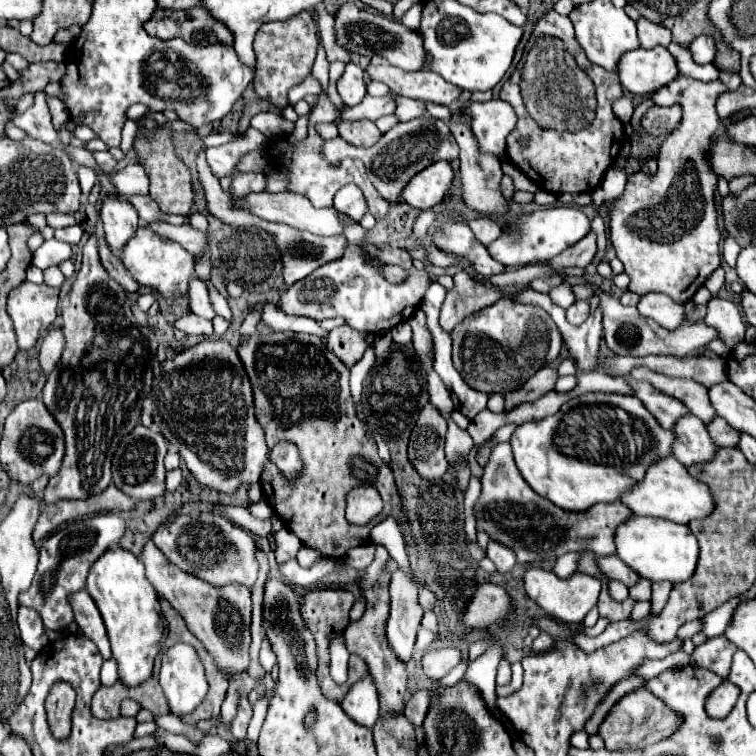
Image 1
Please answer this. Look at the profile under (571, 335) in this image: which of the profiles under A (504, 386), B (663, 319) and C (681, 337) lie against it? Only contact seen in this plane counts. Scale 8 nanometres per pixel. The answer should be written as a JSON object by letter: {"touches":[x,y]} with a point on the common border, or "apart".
{"A":{"touches":[542,309]},"B":"apart","C":{"touches":[602,316]}}

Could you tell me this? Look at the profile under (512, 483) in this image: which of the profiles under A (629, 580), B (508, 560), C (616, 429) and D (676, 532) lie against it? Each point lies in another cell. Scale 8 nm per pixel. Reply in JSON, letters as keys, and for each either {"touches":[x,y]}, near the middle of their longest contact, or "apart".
{"A":{"touches":[605,555]},"B":{"touches":[505,545]},"C":{"touches":[546,497]},"D":{"touches":[615,532]}}

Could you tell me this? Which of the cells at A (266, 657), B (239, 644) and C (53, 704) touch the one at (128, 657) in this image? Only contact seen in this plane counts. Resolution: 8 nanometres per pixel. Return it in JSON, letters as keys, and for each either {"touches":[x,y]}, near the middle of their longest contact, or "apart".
{"A":"apart","B":{"touches":[148,579]},"C":"apart"}

